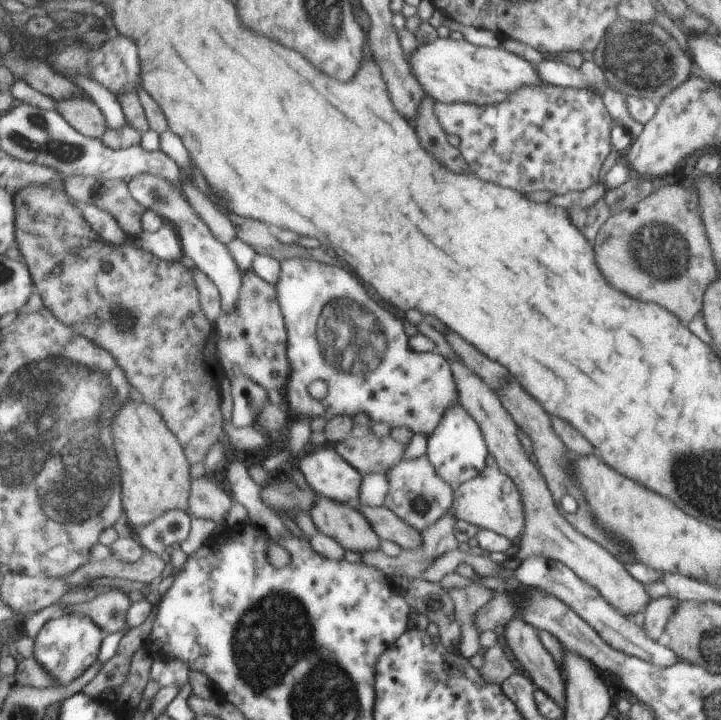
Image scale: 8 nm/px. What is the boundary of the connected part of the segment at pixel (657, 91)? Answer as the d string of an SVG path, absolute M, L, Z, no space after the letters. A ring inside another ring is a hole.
M622 17L611 24L611 32L592 52L592 60L601 69L604 79L626 96L643 97L658 102L693 73L693 60L681 50L660 25L641 24Z

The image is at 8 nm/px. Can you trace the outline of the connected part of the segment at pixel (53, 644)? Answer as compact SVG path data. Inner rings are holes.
M77 614L63 615L51 619L43 626L41 632L34 636L33 656L51 676L53 684L59 687L69 686L99 661L99 652L105 639L104 630L91 620L91 617L77 616Z

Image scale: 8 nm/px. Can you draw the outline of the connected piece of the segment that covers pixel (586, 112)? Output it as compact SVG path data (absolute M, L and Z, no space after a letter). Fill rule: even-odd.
M541 83L518 88L499 104L482 106L467 102L436 102L433 116L446 135L459 138L458 151L475 176L500 187L515 189L523 195L539 191L562 195L600 184L599 176L603 176L603 168L607 168L607 160L611 160L611 152L615 152L609 138L611 126L616 125L615 120L611 120L603 96L583 88Z

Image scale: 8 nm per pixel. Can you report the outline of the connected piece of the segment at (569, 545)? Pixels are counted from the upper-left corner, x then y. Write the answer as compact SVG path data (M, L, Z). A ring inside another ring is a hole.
M456 357L451 360L451 372L454 373L455 384L459 387L459 404L482 427L487 448L490 450L496 467L510 475L521 494L522 505L525 509L525 526L519 536L519 550L513 555L519 560L528 556L543 556L549 560L561 562L573 571L583 582L593 586L608 602L622 615L643 613L649 601L643 585L625 572L621 563L602 546L597 546L593 540L588 540L579 534L557 511L551 493L540 475L538 468L529 461L529 456L519 444L517 438L518 426L513 422L509 413L503 408L495 392L467 368Z

